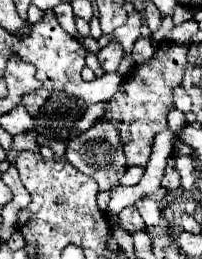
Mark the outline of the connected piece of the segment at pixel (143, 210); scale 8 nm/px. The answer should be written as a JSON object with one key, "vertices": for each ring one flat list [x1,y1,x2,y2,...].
{"vertices":[[140,198,134,206,138,208,138,212,140,212,140,216,142,216,142,220,144,220,146,226,152,228,152,226,156,226,160,222,162,212,160,212,156,200,152,200,152,198]]}

